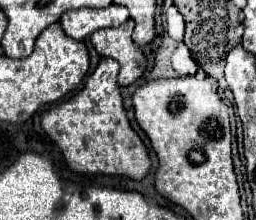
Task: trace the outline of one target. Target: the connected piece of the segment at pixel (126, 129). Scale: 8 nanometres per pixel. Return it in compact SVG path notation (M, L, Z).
M102 58L76 96L42 114L42 128L62 150L70 170L80 174L108 174L142 180L150 170L150 156L142 138L128 122L120 86L116 82L118 70L120 64L116 60Z

